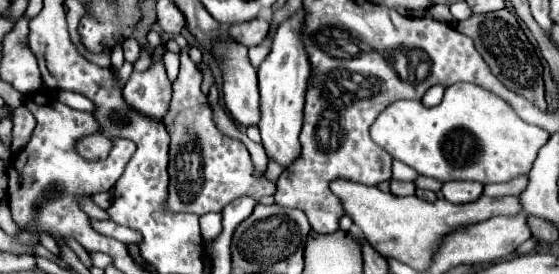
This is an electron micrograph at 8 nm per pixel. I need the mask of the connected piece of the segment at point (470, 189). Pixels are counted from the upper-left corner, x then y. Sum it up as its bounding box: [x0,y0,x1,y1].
[443,181,483,203]

